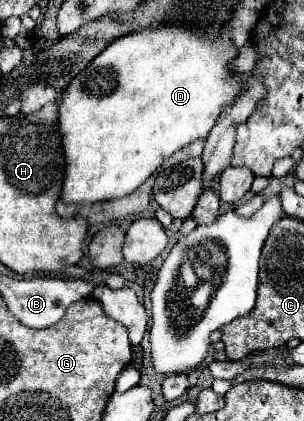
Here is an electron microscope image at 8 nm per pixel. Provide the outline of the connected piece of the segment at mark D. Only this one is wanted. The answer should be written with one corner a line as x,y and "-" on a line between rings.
173,25
145,29
115,39
79,75
71,79
59,97
57,127
65,153
65,179
61,201
69,205
97,203
131,195
175,151
195,139
207,137
221,107
235,99
243,83
231,77
229,63
237,51
229,37
175,29

